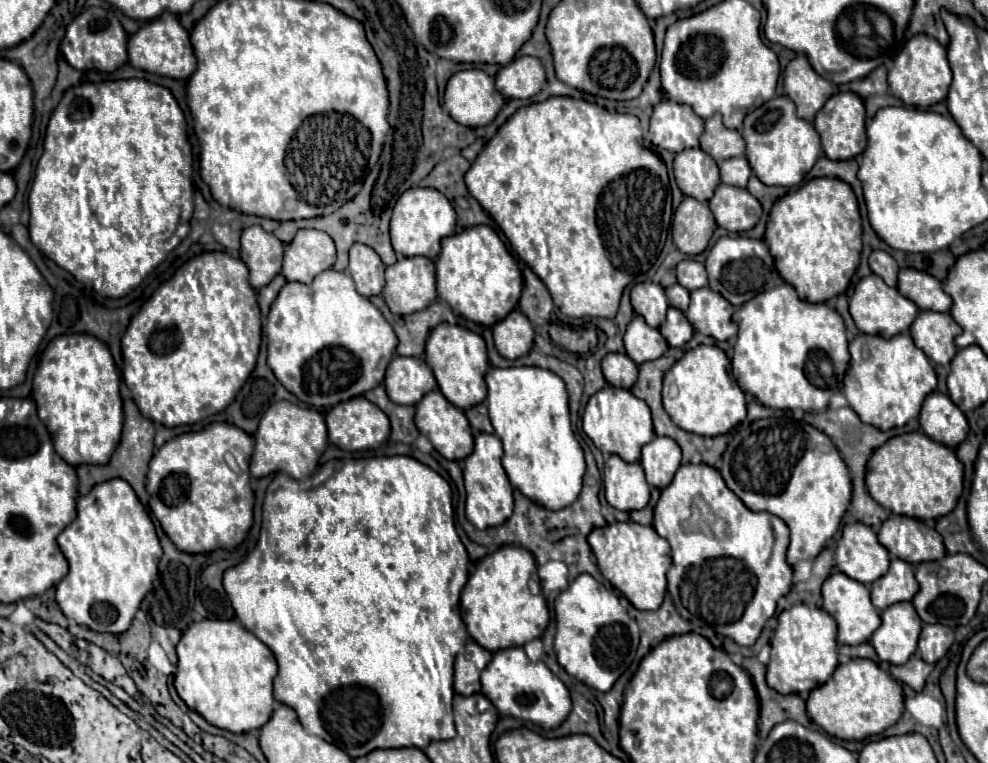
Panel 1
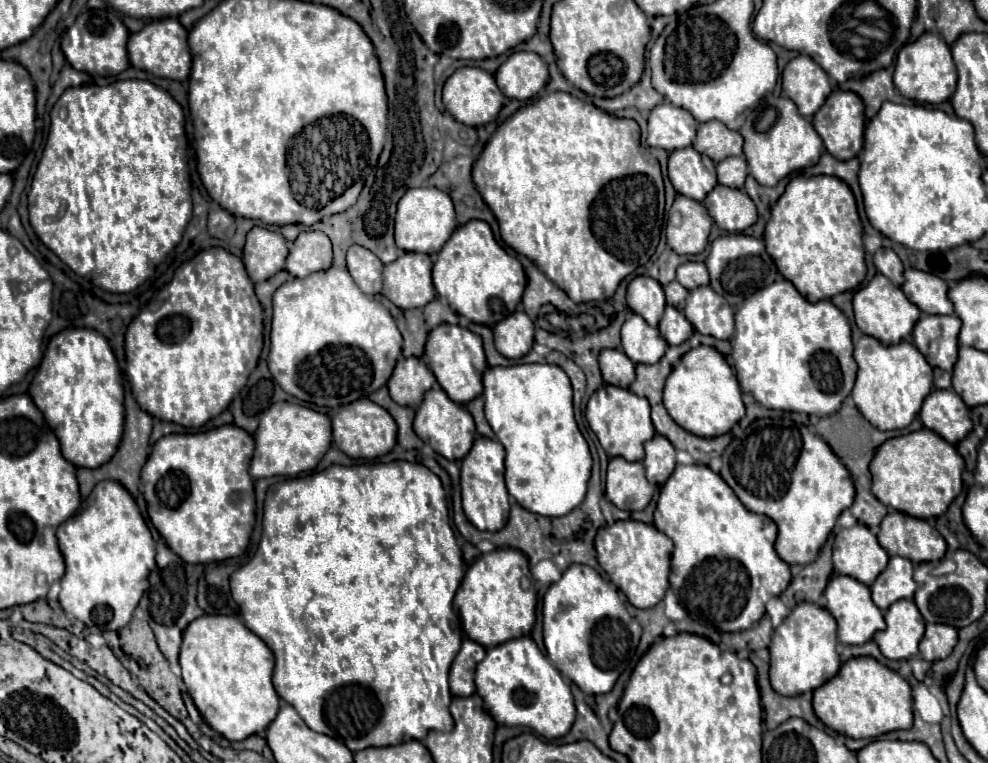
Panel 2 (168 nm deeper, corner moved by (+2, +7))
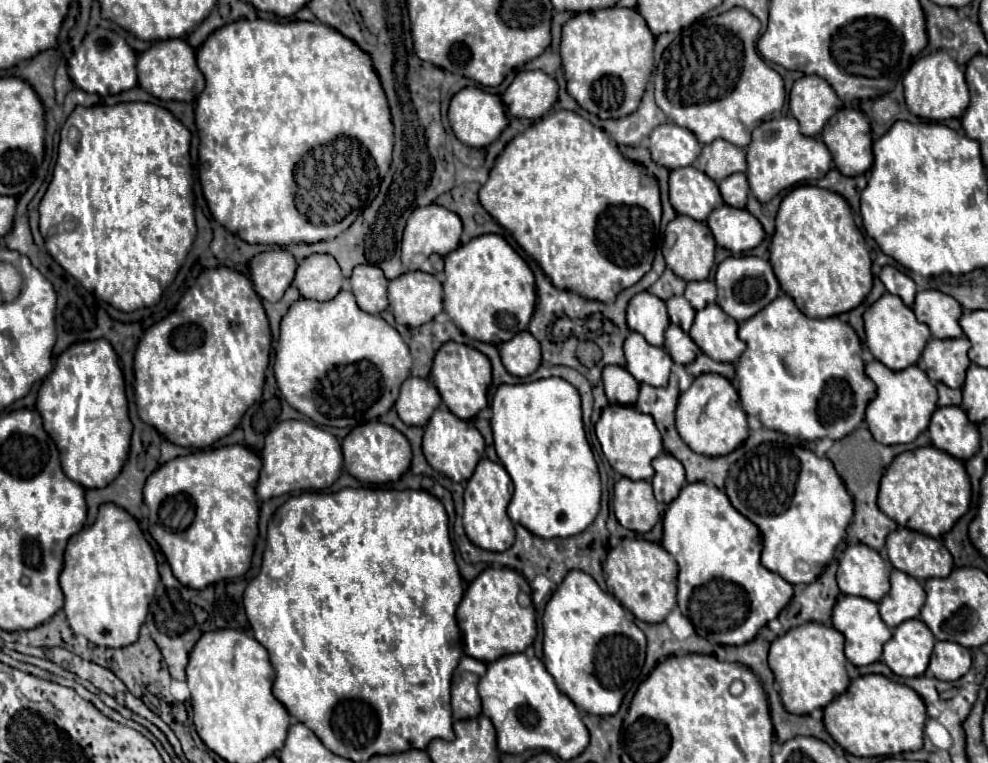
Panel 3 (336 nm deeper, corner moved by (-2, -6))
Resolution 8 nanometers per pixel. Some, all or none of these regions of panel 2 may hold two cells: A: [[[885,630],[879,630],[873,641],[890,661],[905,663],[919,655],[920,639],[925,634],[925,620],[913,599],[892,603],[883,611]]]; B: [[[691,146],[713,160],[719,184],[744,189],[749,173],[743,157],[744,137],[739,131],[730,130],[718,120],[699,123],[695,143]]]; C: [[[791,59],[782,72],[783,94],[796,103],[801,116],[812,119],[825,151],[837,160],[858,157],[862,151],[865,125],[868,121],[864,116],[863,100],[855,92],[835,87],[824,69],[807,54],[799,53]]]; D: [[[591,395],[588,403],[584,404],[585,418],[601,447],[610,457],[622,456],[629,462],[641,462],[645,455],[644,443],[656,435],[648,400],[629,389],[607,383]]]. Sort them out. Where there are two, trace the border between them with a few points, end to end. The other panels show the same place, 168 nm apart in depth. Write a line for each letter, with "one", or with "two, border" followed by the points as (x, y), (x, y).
A: one
B: two, border (742, 156), (728, 155), (715, 163)
C: two, border (834, 86), (823, 101), (823, 104), (812, 115), (812, 118)
D: one

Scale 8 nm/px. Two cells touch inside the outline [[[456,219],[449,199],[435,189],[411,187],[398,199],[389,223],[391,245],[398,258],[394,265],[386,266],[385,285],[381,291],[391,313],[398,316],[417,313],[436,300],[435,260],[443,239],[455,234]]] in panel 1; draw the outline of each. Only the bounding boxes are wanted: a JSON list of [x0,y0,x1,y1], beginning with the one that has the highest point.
[[389,187,456,260],[381,255,437,315]]

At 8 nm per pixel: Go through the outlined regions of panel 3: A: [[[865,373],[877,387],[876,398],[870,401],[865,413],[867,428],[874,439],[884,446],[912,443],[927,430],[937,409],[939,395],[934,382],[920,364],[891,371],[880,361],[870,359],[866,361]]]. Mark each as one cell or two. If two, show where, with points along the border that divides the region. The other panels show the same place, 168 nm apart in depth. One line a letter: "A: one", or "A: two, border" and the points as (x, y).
A: one

